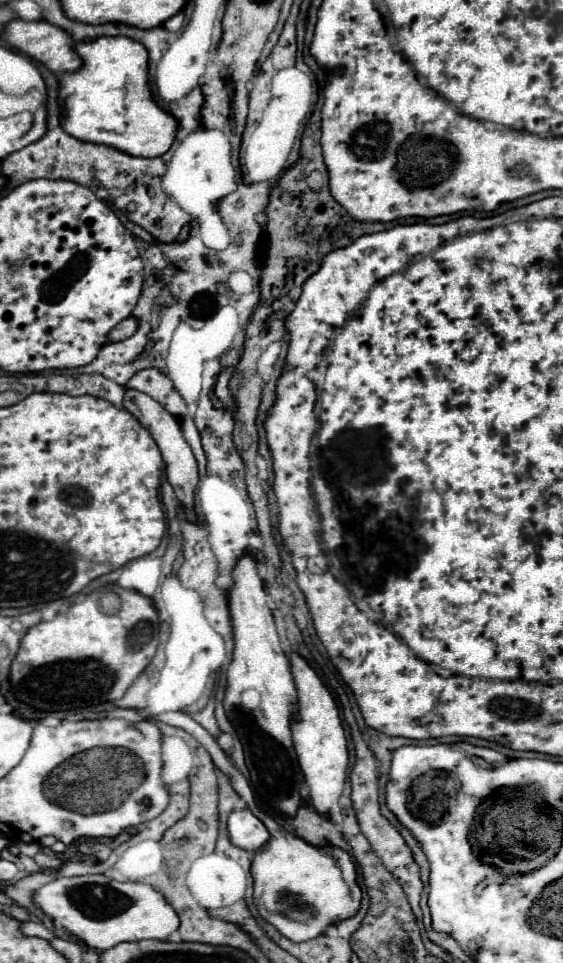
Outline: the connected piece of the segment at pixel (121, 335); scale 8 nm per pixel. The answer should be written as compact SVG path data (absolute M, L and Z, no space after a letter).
M129 317L129 319L125 319L125 321L121 321L113 331L109 331L109 335L107 335L107 343L115 343L115 341L123 341L123 339L127 339L127 337L131 337L133 333L135 333L135 329L137 329L137 321L133 319L133 317Z

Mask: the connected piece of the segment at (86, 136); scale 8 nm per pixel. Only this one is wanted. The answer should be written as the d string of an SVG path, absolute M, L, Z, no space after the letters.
M97 37L93 41L75 43L77 55L83 59L81 69L73 73L59 75L59 99L63 103L61 127L69 135L81 141L99 143L107 147L117 147L127 155L135 157L159 157L175 141L177 121L165 113L157 103L153 103L149 81L147 81L147 51L139 41L129 37Z

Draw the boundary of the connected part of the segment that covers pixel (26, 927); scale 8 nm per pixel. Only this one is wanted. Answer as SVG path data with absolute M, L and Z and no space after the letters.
M21 921L21 931L25 935L33 935L33 937L41 937L41 939L53 939L53 933L35 921Z

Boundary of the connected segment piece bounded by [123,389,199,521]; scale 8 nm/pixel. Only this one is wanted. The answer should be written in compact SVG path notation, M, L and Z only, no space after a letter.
M127 389L127 391L125 391L123 407L125 407L125 409L151 433L151 437L155 439L155 443L157 443L157 447L159 447L159 451L161 451L163 463L165 463L167 481L173 485L179 503L185 507L185 509L183 509L183 515L185 515L189 521L195 521L193 499L195 499L195 487L197 487L197 481L199 481L199 473L197 473L197 463L195 463L195 457L193 457L193 453L191 453L191 447L189 447L187 441L183 439L181 427L179 427L177 419L175 419L173 415L169 415L155 399L151 399L149 395L145 395L145 393L141 393L141 391L135 391L135 389Z

